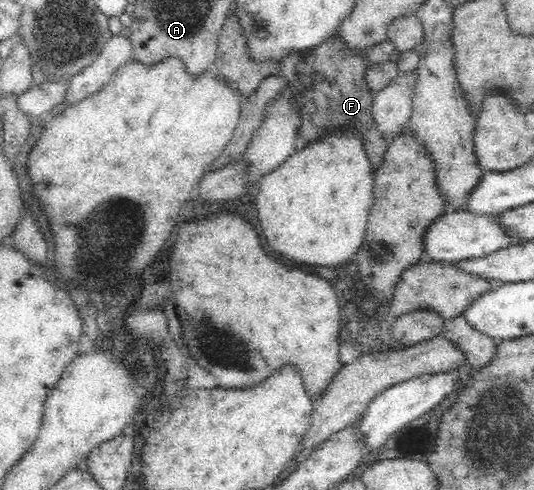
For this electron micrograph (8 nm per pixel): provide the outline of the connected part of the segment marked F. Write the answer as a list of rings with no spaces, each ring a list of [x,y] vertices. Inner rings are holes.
[[[337,34],[326,39],[324,43],[306,51],[285,58],[279,67],[287,84],[301,92],[301,113],[303,121],[300,128],[301,145],[326,140],[330,134],[344,134],[351,130],[362,140],[362,151],[370,161],[372,177],[380,168],[389,142],[381,139],[376,124],[372,120],[373,91],[366,83],[367,64],[363,58],[353,56],[350,51],[342,51],[338,45]]]

